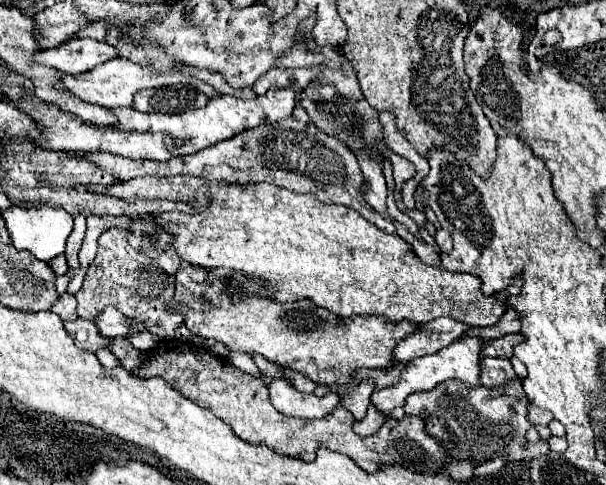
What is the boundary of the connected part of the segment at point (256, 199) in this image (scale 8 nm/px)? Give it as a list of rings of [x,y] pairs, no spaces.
[[[169,176],[169,178],[133,178],[129,182],[113,184],[105,194],[135,200],[135,198],[169,198],[181,202],[193,202],[199,208],[195,216],[181,212],[161,212],[147,216],[145,220],[133,222],[129,244],[135,248],[143,248],[149,258],[155,258],[155,250],[149,244],[149,236],[159,228],[165,228],[175,234],[175,250],[185,264],[199,264],[205,268],[229,266],[241,270],[245,274],[257,276],[267,282],[271,294],[279,302],[295,302],[295,300],[311,300],[315,306],[321,306],[337,316],[385,316],[389,322],[399,322],[403,318],[415,324],[427,324],[439,316],[449,316],[467,326],[483,328],[493,326],[507,312],[507,298],[517,294],[523,286],[521,276],[513,278],[513,282],[491,296],[483,296],[481,280],[473,274],[465,272],[449,272],[445,268],[435,268],[423,264],[411,252],[411,244],[395,234],[387,234],[373,224],[369,224],[359,212],[345,206],[329,206],[321,204],[313,196],[295,194],[273,184],[219,184],[213,180],[203,180],[197,176]]]

